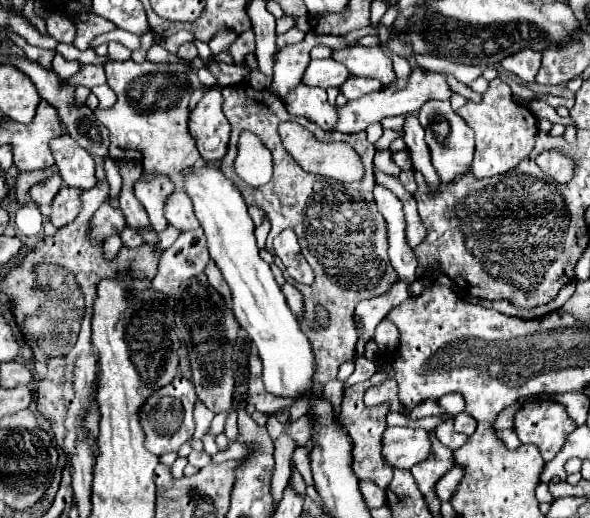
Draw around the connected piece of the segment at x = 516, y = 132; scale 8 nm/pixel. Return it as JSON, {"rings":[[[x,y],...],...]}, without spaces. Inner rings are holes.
{"rings":[[[495,78],[489,82],[489,90],[483,94],[483,100],[479,104],[467,102],[461,110],[457,110],[457,114],[461,114],[475,132],[475,156],[471,170],[477,178],[505,174],[513,170],[523,158],[527,158],[533,150],[537,120],[527,106],[514,102],[511,95],[511,88],[503,80]]]}

